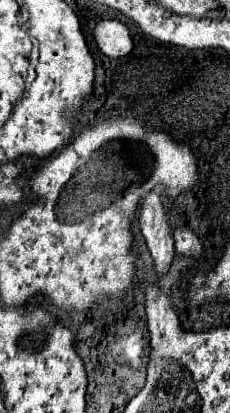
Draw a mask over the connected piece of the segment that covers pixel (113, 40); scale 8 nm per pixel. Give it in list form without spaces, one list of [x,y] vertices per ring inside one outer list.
[[[102,20],[94,28],[94,38],[98,48],[108,58],[122,58],[128,56],[134,48],[130,30],[120,20]]]

